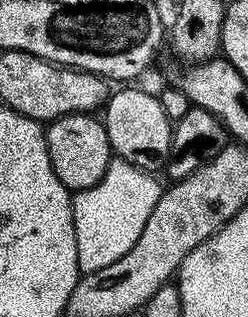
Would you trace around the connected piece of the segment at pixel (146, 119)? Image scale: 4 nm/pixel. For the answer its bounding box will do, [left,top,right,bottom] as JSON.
[102,88,172,172]

